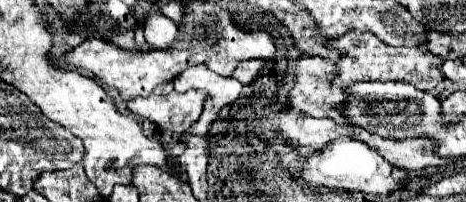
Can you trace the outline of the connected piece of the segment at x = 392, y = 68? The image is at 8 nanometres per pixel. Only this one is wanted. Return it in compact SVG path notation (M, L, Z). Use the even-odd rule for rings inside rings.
M351 30L351 32L347 32L345 36L341 36L337 40L329 40L327 46L347 52L339 60L339 74L333 78L333 84L335 86L341 86L341 88L353 86L355 82L375 80L375 82L409 82L409 84L417 86L419 90L431 90L431 84L437 84L437 82L443 80L441 70L439 70L441 64L443 64L443 60L439 56L433 56L431 52L419 48L419 50L405 50L407 56L405 58L403 56L399 58L399 48L393 48L393 46L383 44L371 32L359 34L357 30Z

